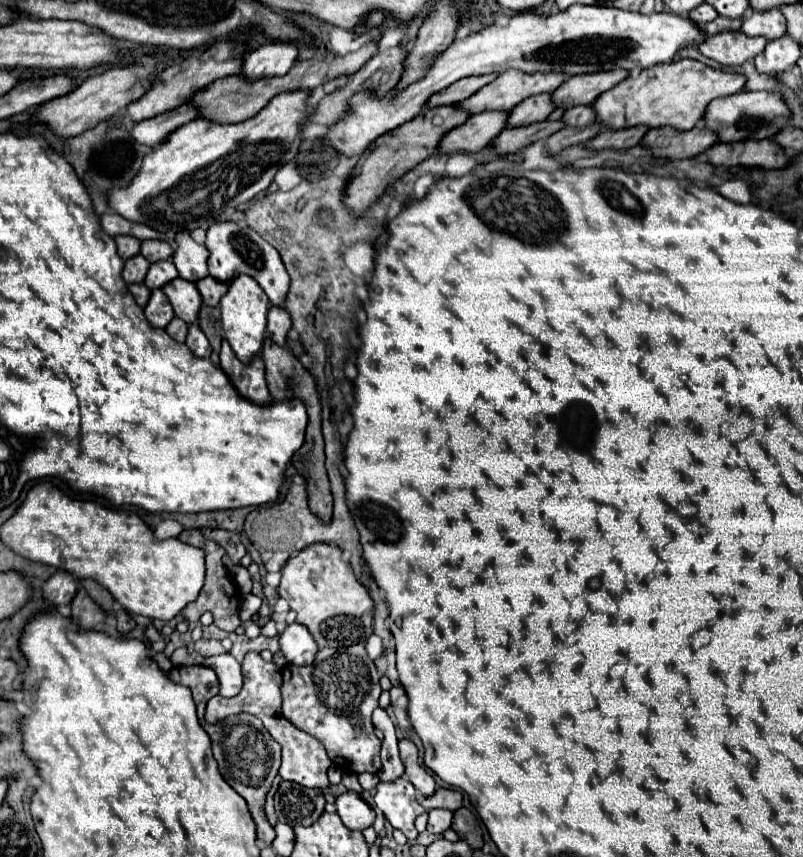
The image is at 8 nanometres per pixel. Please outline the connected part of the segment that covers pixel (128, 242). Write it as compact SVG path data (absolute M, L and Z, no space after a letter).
M117 236L115 242L117 242L119 256L123 260L129 260L131 256L137 256L139 250L141 250L141 242L137 238L133 238L133 236Z

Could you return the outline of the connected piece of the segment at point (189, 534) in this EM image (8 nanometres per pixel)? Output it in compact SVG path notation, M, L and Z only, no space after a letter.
M197 528L183 530L181 536L179 536L179 540L185 542L185 544L191 544L191 546L199 546L203 552L207 552L207 584L201 588L199 598L197 598L195 602L191 602L189 606L185 606L183 616L187 618L187 622L199 622L201 614L209 610L209 612L213 614L215 626L219 626L221 630L229 630L229 632L235 630L235 628L241 624L241 620L239 620L239 600L241 600L241 598L239 598L239 590L233 586L233 582L231 582L231 578L229 578L227 568L221 564L221 558L223 558L223 554L225 554L225 550L223 550L219 544L215 544L213 540L207 540L207 538L201 534L201 530L197 530Z

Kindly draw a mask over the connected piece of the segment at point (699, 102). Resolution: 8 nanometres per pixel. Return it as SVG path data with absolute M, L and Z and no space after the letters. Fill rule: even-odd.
M683 58L671 64L657 64L649 70L641 70L625 78L621 84L613 86L605 94L601 94L593 108L597 112L597 120L609 128L629 128L645 124L649 128L657 126L673 126L677 130L691 130L695 128L707 110L707 104L713 98L731 96L745 88L747 78L743 74L731 74L715 70L707 64L697 60Z

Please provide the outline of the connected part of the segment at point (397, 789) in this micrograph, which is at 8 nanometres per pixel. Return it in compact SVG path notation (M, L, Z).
M401 776L393 782L379 782L375 790L375 804L385 814L389 824L401 830L407 836L407 840L415 840L417 830L413 822L425 810L415 800L413 784L405 776Z

